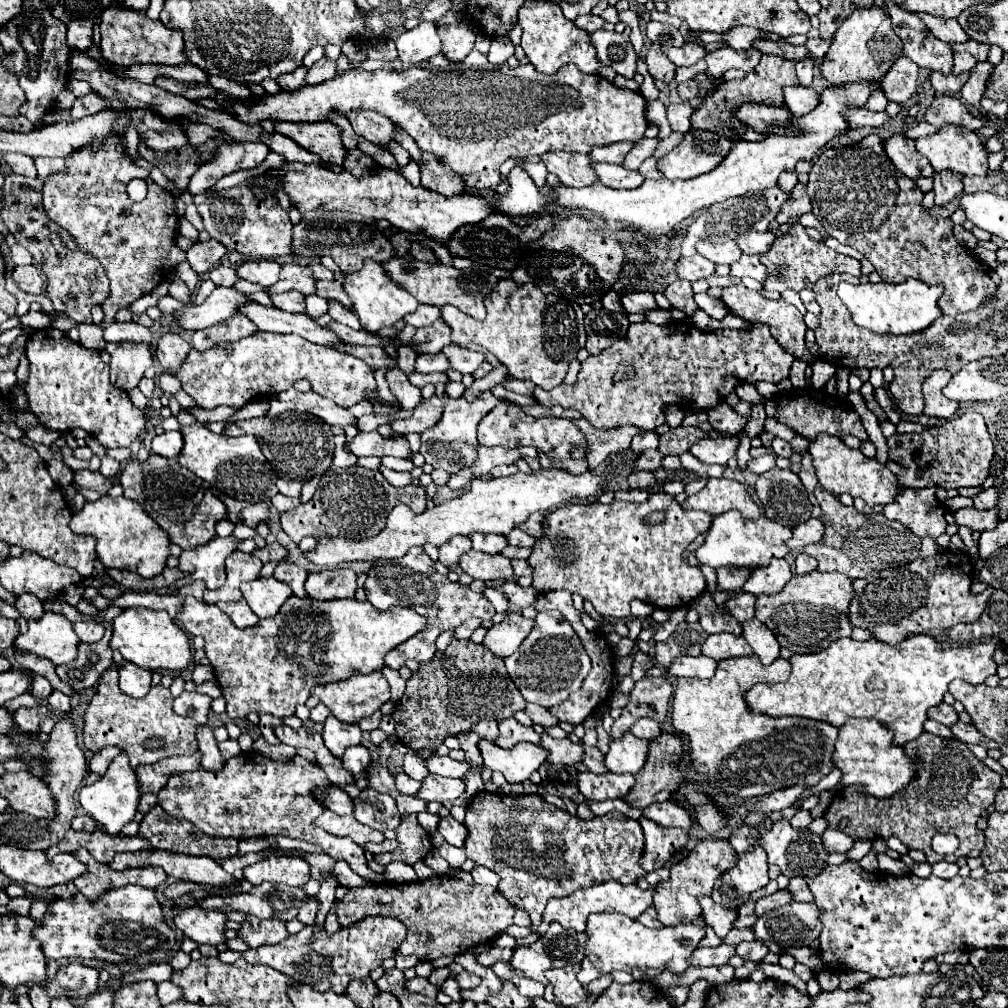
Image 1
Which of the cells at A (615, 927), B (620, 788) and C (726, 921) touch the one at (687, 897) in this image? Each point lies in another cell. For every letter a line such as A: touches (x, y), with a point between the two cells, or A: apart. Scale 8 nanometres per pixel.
A: touches (676, 923)
B: apart
C: touches (699, 902)

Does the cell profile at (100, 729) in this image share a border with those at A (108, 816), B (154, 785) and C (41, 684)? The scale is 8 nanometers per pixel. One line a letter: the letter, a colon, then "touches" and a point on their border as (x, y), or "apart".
A: touches (128, 760)
B: touches (166, 757)
C: apart

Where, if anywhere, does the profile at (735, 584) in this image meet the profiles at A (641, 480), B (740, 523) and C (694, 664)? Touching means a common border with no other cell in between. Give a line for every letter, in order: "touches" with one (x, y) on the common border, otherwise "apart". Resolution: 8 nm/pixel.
A: apart
B: touches (733, 566)
C: apart

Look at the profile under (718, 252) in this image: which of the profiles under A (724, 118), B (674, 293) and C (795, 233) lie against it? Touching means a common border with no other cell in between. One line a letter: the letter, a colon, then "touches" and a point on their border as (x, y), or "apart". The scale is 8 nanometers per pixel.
A: apart
B: apart
C: apart

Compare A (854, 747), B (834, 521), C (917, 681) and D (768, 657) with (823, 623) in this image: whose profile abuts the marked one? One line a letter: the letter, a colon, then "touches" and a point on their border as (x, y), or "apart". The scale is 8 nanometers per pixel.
A: apart
B: touches (835, 571)
C: touches (822, 649)
D: touches (769, 629)

